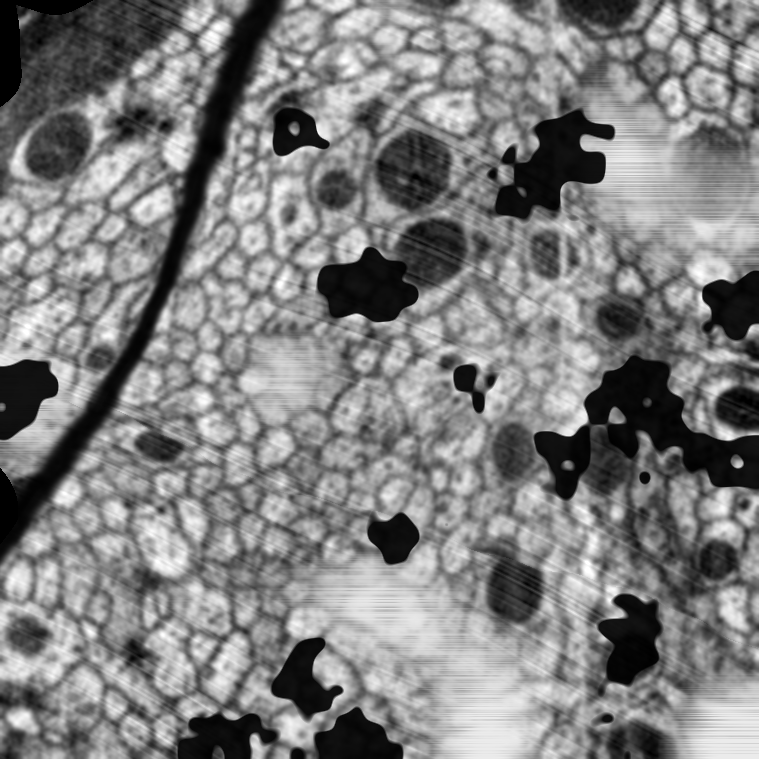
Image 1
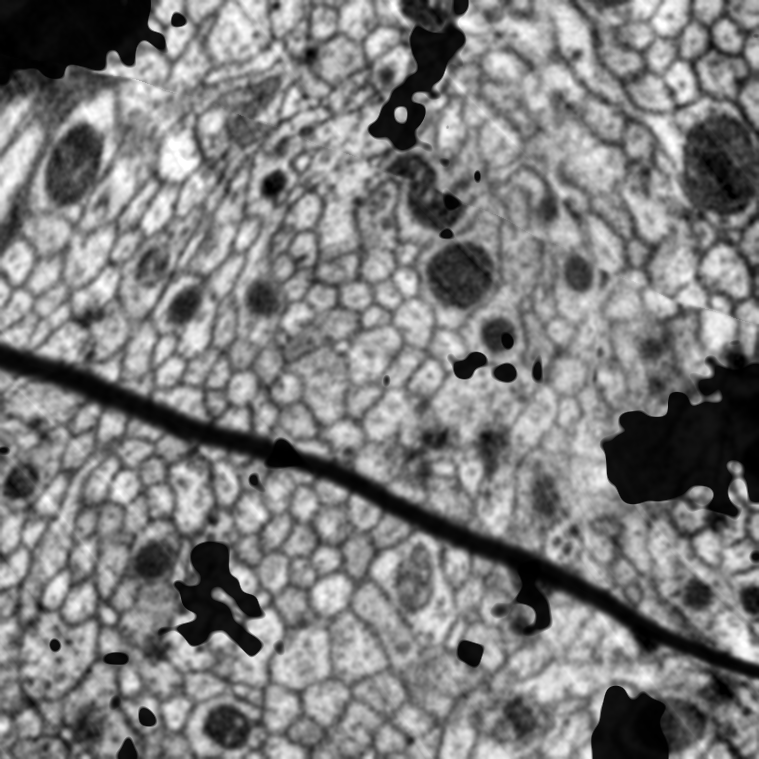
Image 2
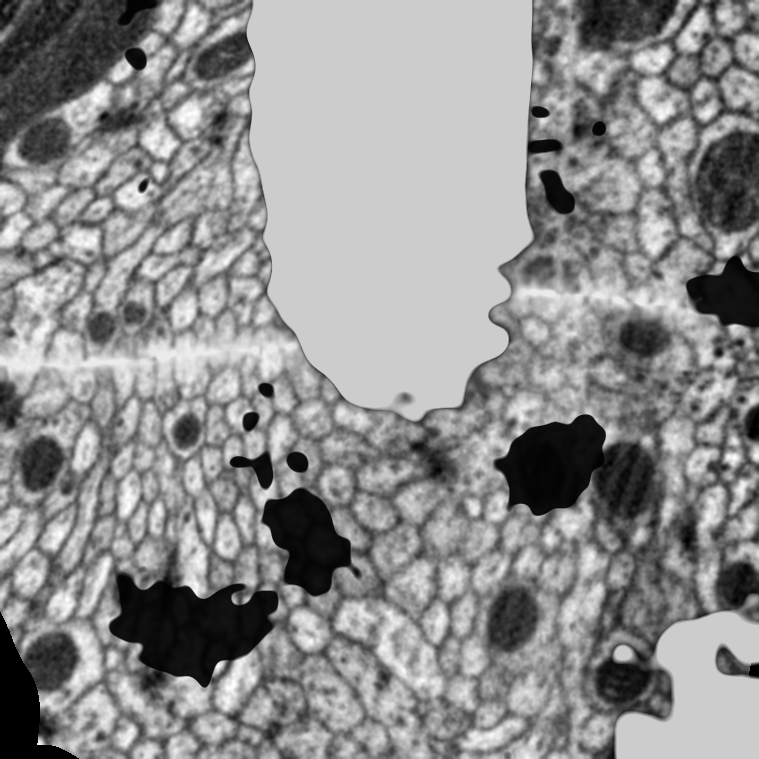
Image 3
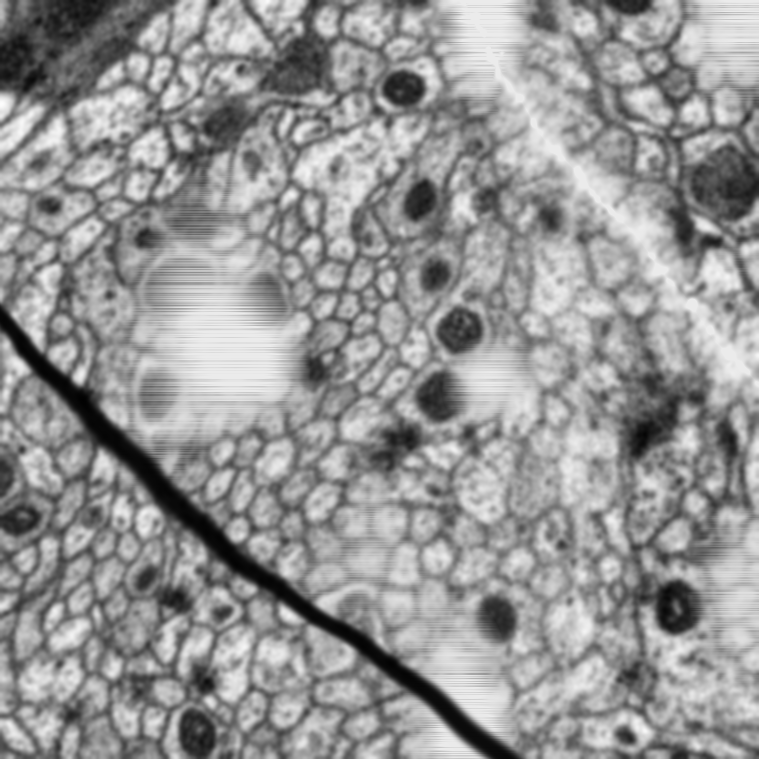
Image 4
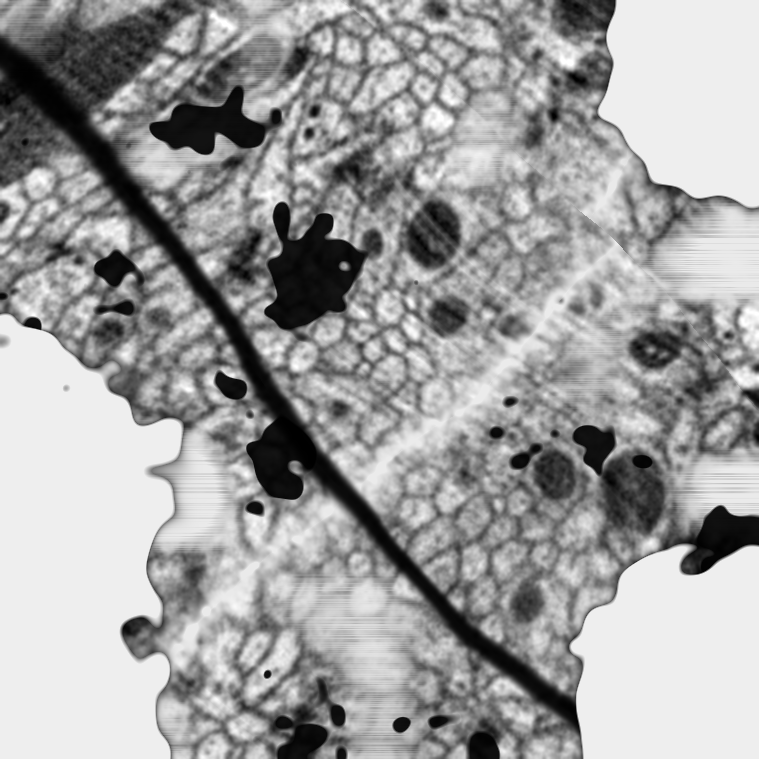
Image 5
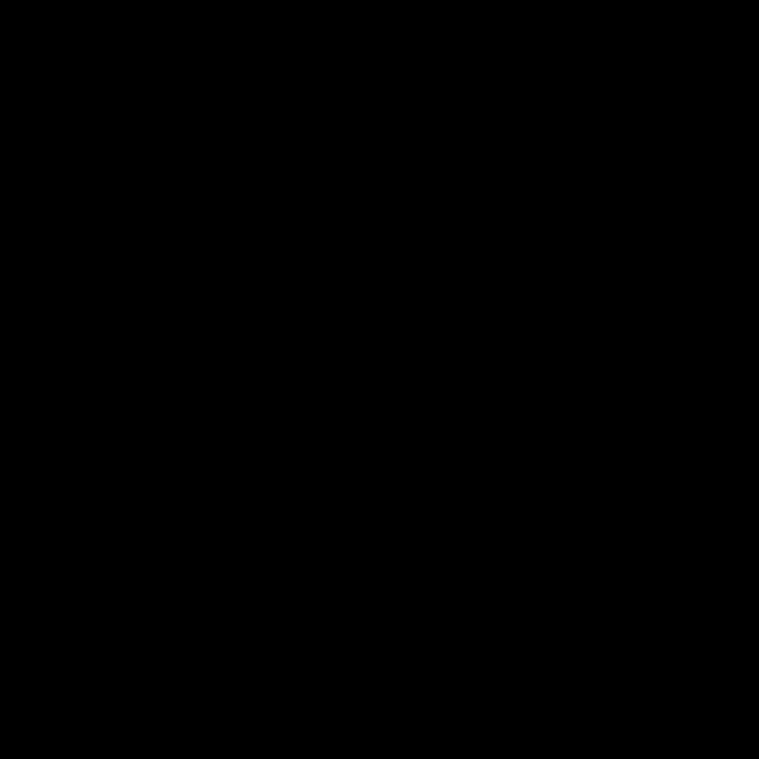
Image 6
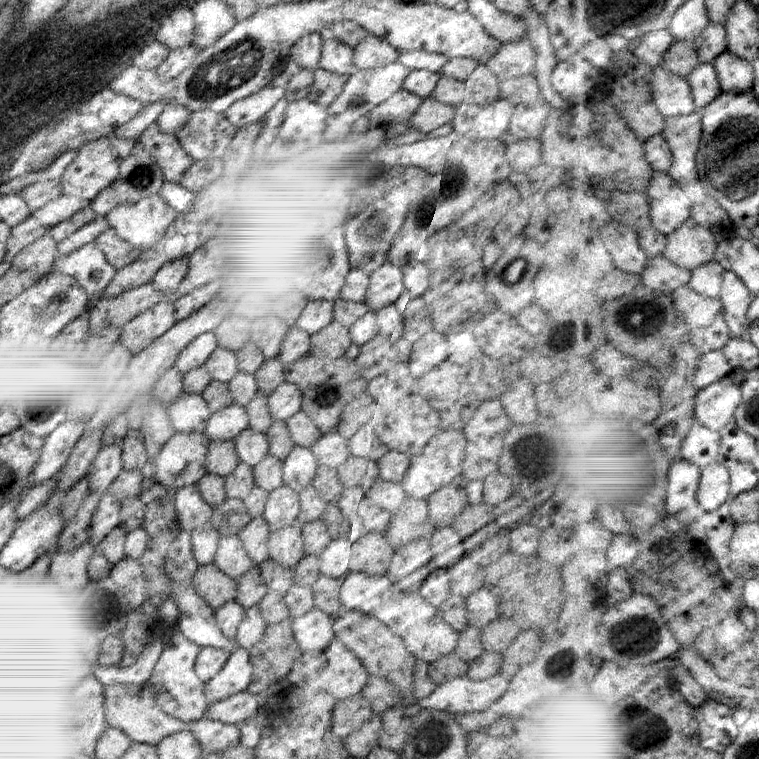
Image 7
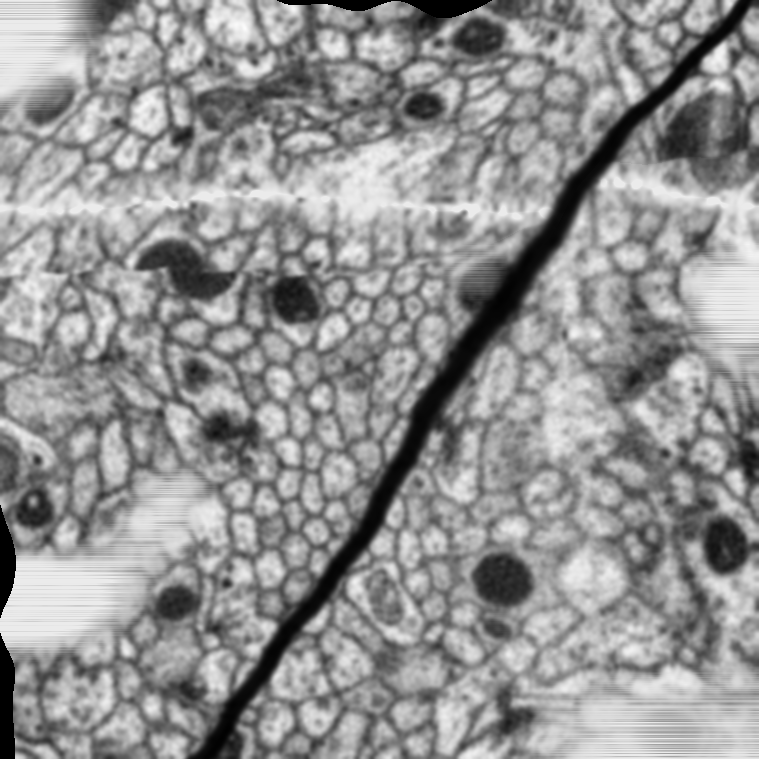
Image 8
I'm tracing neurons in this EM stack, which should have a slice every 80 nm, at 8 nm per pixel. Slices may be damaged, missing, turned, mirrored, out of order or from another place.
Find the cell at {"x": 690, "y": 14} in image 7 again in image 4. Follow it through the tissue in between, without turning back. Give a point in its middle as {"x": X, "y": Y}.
{"x": 693, "y": 48}

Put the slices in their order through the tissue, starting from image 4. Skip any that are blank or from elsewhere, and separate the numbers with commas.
4, 8, 2, 1, 3, 5, 7

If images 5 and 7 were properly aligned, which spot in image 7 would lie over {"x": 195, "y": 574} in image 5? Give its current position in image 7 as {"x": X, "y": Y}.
{"x": 157, "y": 578}

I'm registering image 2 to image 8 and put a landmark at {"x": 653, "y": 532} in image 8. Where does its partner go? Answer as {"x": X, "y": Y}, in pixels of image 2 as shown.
{"x": 633, "y": 586}

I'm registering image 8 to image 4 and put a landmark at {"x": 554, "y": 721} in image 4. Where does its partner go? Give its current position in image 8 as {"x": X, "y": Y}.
{"x": 589, "y": 671}

